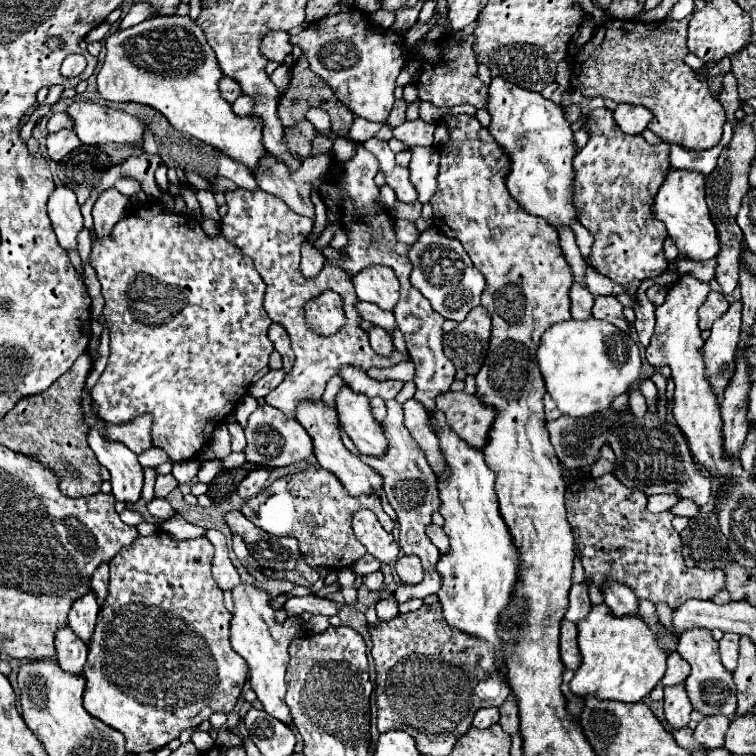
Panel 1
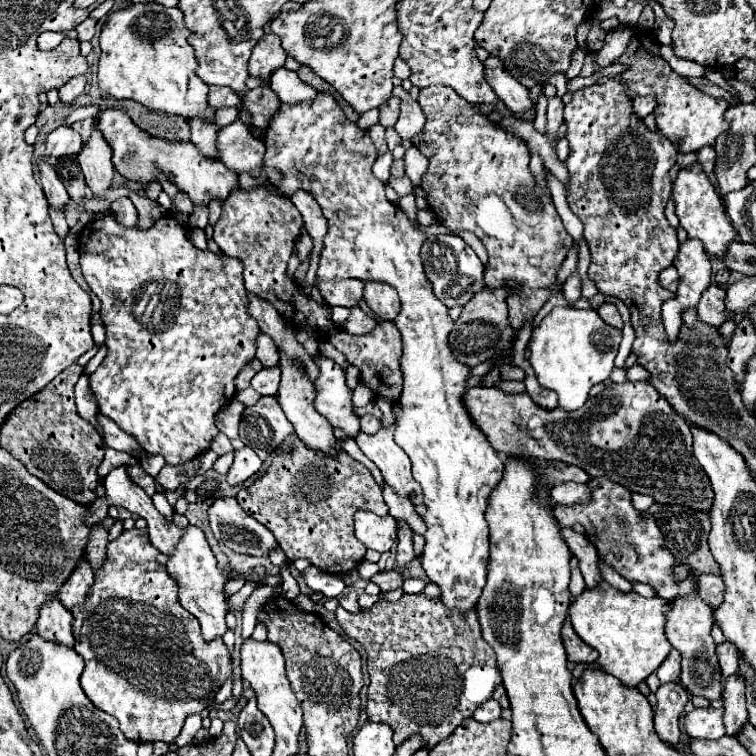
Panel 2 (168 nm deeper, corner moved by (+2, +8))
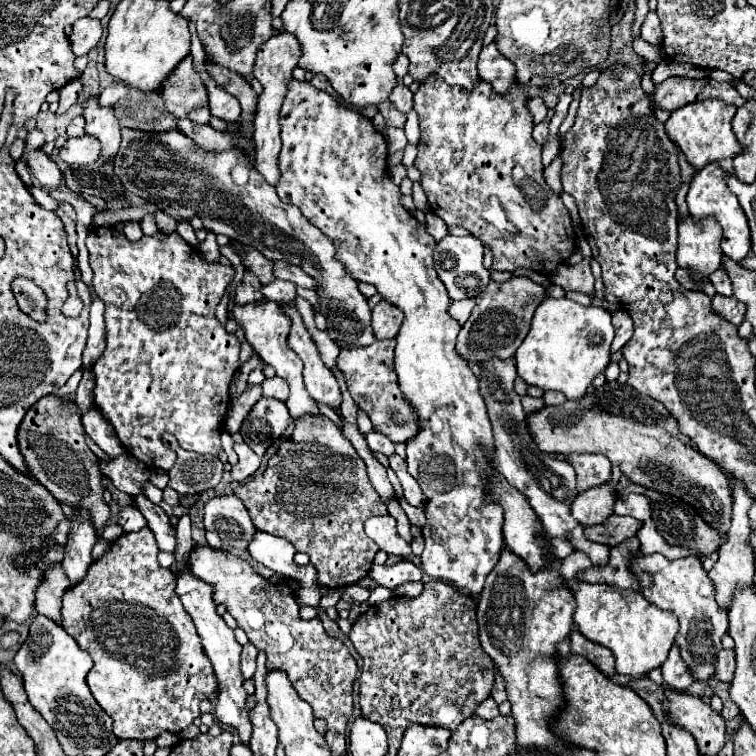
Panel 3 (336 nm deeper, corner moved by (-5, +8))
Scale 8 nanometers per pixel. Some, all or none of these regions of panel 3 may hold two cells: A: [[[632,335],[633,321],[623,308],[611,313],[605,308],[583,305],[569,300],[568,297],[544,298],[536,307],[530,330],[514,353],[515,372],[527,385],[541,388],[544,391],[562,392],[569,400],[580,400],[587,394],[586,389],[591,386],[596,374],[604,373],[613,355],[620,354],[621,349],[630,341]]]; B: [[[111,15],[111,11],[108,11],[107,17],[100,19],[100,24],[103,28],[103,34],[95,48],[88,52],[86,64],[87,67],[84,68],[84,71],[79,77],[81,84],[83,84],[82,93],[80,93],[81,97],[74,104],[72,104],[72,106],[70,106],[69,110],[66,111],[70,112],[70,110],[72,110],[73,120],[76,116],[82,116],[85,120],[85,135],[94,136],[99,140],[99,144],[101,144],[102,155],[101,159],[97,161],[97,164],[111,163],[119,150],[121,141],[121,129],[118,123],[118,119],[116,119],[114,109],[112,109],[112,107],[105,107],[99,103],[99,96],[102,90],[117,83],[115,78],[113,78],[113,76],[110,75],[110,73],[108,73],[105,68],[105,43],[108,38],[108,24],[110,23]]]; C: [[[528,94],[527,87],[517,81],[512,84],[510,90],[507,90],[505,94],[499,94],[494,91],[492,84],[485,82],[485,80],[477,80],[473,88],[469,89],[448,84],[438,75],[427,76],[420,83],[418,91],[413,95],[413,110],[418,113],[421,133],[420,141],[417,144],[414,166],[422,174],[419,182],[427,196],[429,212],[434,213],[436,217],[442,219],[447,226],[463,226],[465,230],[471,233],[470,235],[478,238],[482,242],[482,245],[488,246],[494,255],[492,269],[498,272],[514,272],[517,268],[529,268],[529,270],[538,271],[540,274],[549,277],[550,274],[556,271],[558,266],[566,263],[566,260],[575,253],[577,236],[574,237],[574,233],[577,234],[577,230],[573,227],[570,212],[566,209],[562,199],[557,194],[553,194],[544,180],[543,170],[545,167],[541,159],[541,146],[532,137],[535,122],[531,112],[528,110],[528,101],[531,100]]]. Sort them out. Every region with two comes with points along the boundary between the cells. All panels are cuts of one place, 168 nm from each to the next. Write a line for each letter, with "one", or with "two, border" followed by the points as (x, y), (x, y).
A: two, border (611, 313), (610, 321), (614, 328), (614, 334), (609, 349), (613, 354)
B: two, border (98, 96), (91, 94), (82, 102), (81, 115)
C: one

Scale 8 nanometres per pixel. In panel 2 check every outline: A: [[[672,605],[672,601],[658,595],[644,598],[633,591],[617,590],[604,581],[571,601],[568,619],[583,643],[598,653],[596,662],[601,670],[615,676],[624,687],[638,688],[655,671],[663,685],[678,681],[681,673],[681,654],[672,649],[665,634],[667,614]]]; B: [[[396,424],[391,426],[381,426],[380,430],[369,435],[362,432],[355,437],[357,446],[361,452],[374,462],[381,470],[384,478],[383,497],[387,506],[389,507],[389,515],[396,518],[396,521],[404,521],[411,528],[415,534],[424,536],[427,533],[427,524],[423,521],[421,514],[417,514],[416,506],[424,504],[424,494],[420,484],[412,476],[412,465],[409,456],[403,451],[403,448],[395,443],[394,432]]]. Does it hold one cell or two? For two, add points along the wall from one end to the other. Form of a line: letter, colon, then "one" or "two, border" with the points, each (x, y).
A: two, border (671, 648), (664, 660), (655, 670)
B: two, border (385, 485), (389, 485), (415, 506)

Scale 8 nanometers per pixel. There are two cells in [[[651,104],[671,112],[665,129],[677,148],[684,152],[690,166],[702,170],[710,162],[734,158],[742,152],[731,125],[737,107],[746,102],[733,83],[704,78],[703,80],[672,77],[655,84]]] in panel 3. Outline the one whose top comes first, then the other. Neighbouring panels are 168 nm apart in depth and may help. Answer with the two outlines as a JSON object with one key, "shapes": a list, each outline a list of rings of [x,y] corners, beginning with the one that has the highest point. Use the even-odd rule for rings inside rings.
{"shapes":[[[[672,77],[655,85],[651,104],[671,113],[687,104],[708,99],[722,100],[735,107],[743,106],[746,102],[733,83],[718,81],[711,77],[703,80]]],[[[717,99],[687,104],[672,111],[665,123],[665,129],[670,140],[684,152],[690,166],[694,166],[696,171],[702,170],[710,162],[734,158],[742,152],[742,145],[734,135],[731,125],[736,111],[737,107]]]]}

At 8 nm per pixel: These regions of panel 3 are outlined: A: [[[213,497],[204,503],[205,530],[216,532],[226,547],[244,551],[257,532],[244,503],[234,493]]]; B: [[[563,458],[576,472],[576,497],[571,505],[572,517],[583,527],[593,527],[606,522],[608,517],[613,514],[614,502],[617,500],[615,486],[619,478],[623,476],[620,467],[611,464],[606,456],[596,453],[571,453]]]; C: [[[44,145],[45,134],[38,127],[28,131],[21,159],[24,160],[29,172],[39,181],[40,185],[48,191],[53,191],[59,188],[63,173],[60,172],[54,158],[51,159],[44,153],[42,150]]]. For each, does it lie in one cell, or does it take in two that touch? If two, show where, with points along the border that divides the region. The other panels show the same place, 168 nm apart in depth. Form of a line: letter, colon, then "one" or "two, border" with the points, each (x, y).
A: one
B: two, border (613, 465), (611, 479), (608, 482), (591, 487), (576, 496)
C: one

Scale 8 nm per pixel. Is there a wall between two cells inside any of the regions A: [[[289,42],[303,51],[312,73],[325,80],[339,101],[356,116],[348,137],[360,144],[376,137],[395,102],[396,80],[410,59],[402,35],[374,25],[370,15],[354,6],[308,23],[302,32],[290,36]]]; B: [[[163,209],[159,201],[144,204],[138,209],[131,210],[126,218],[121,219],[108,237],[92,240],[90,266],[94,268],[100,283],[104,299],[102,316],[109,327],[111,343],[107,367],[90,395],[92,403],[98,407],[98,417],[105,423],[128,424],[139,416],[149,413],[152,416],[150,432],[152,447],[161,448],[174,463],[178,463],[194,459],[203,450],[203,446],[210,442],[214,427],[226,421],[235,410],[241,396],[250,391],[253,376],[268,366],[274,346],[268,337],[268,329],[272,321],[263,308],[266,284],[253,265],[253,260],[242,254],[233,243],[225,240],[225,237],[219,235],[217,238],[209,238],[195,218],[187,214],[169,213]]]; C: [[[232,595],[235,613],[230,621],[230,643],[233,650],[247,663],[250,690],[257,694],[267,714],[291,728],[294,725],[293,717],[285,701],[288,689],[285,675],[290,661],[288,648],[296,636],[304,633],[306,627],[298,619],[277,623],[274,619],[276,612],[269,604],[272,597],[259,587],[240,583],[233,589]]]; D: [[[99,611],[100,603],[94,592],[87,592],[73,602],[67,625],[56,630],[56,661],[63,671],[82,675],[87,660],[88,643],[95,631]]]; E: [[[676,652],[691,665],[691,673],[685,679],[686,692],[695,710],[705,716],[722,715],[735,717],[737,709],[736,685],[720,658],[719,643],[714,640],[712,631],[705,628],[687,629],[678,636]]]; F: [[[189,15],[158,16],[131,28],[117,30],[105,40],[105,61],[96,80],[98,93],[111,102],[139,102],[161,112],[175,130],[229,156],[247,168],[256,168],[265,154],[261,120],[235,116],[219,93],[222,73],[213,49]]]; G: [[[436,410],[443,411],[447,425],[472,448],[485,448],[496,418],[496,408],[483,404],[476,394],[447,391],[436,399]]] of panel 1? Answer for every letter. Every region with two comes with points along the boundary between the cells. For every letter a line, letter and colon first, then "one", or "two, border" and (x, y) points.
A: two, border (356, 117), (360, 116), (368, 121), (384, 123)
B: one
C: one
D: two, border (67, 625), (76, 635), (87, 644)
E: one
F: one
G: one

